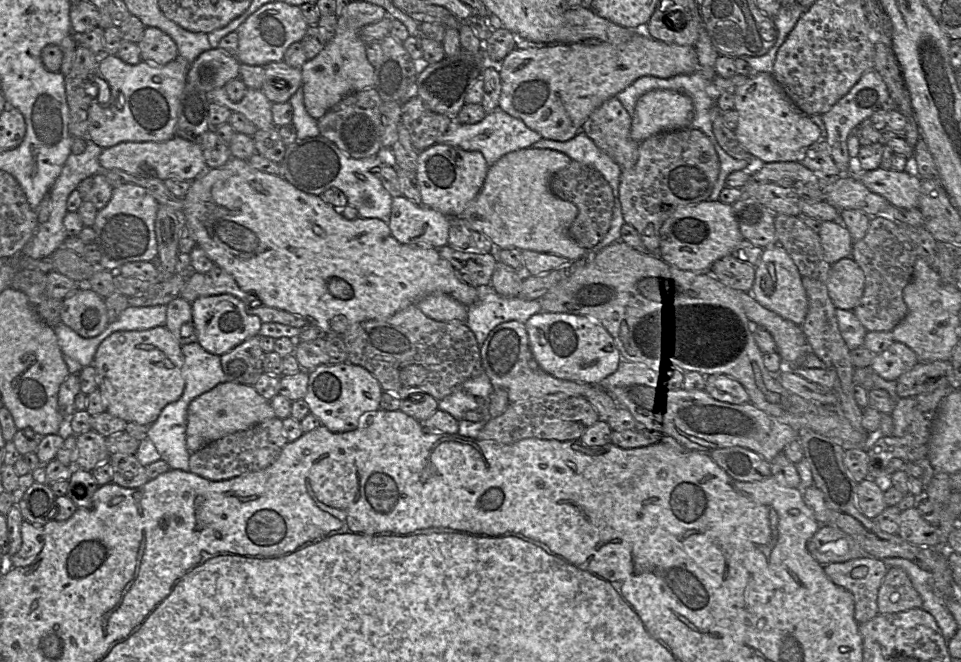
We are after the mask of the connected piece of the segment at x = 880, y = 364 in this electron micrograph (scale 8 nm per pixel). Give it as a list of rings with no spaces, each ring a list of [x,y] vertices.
[[[894,341],[888,349],[874,356],[870,367],[883,379],[896,381],[917,363],[918,358],[912,349]]]

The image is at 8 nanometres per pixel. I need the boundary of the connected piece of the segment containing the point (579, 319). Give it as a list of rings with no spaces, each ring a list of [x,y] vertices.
[[[539,312],[524,325],[534,359],[545,372],[558,379],[600,385],[619,366],[621,354],[613,337],[590,318],[569,313]]]

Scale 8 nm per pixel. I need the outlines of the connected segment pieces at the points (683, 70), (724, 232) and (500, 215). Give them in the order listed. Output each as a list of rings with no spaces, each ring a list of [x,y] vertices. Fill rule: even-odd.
[[[638,26],[630,40],[619,45],[605,42],[548,44],[515,47],[499,64],[501,96],[498,107],[521,119],[542,138],[568,141],[575,137],[591,113],[605,101],[643,76],[672,78],[698,70],[694,46],[651,38],[647,26]]]
[[[706,200],[680,207],[659,230],[661,244],[658,255],[663,261],[682,270],[709,272],[713,263],[731,255],[745,238],[741,234],[732,206],[719,200]]]
[[[532,147],[510,152],[488,168],[483,187],[463,214],[467,225],[484,234],[497,249],[516,248],[555,254],[570,261],[584,260],[587,250],[569,234],[578,209],[552,193],[550,177],[567,167],[572,159],[551,149]]]

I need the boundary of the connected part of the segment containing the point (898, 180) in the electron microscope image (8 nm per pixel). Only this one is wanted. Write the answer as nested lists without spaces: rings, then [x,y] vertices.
[[[911,166],[907,171],[877,168],[863,171],[859,179],[873,193],[883,196],[896,208],[917,208],[921,178]]]

